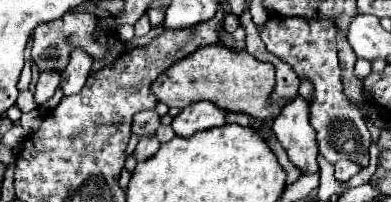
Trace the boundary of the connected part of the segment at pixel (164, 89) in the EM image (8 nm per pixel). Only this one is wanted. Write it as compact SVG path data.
M218 44L204 46L202 50L196 50L190 58L176 62L170 70L166 70L166 74L162 74L162 78L158 78L158 82L154 82L154 94L160 102L176 108L186 108L194 102L208 100L226 112L244 112L258 120L274 120L280 110L290 102L282 100L278 104L268 104L274 86L274 66L270 62L258 62L246 50L236 52Z

